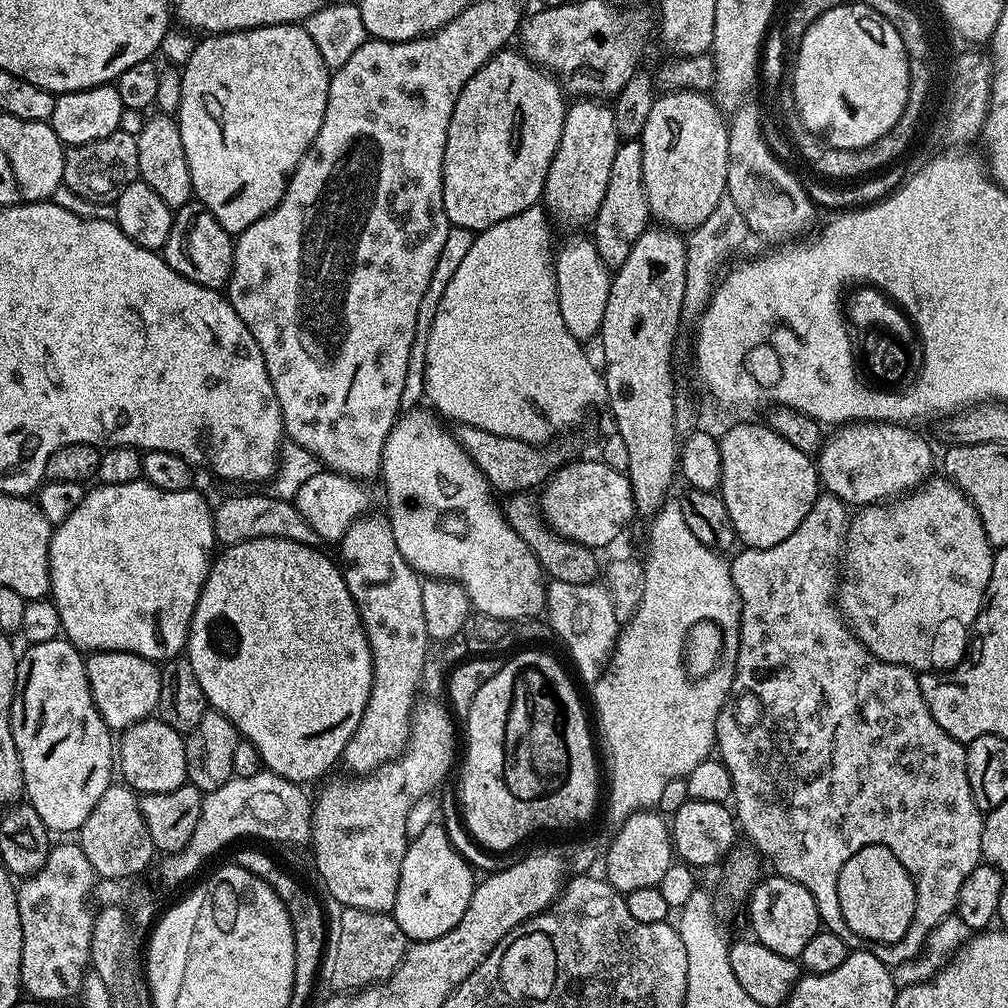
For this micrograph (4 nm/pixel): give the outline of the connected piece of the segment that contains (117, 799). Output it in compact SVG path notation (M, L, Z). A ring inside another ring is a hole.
M123 782L109 784L106 794L98 798L98 806L90 810L90 818L82 822L78 843L82 854L90 858L90 866L94 866L97 877L128 880L136 878L154 857L150 830L146 826L146 818L142 818L137 793Z

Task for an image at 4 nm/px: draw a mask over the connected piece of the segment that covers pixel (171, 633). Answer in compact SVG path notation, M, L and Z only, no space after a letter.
M141 478L129 484L100 484L96 488L89 487L84 493L82 502L66 522L55 525L50 538L48 561L52 586L50 600L55 604L60 615L63 635L71 640L77 648L93 652L133 652L142 658L153 662L175 660L185 651L188 643L188 627L196 609L202 586L208 577L209 567L214 559L212 547L217 547L218 541L212 525L213 505L207 504L196 490L186 492L167 492L158 490L153 484Z

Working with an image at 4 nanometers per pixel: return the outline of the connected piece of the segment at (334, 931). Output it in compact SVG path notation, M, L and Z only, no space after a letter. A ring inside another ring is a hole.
M343 906L335 909L337 912L327 917L328 941L324 947L324 961L320 964L319 979L326 987L332 988L333 993L347 994L366 988L370 984L379 984L393 976L396 968L404 961L404 953L410 947L410 941L404 935L404 931L398 926L396 917L386 912L371 912L361 908L345 908Z

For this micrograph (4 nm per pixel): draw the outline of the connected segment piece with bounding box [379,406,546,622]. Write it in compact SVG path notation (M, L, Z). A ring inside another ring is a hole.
M427 407L409 408L397 416L396 425L382 446L379 479L384 480L384 496L388 499L386 515L394 530L394 542L402 558L421 577L453 580L462 585L471 607L479 615L496 622L539 617L546 608L546 573L530 546L508 524L501 505L496 505L494 489L482 470L478 470L470 454L466 454L451 431L444 429L443 423Z

